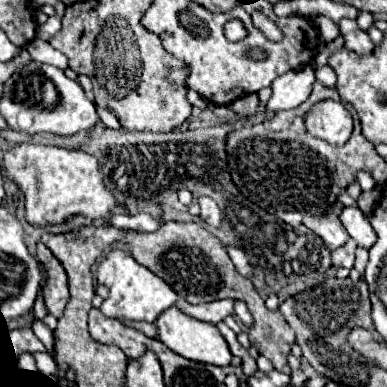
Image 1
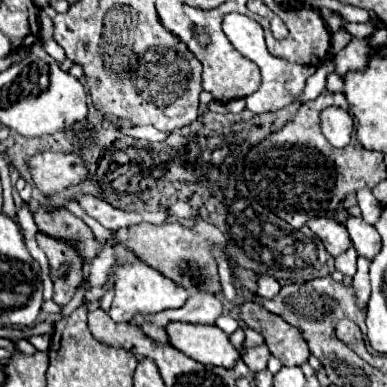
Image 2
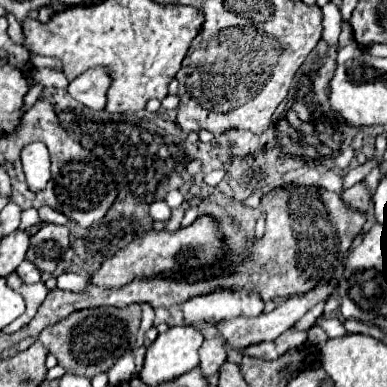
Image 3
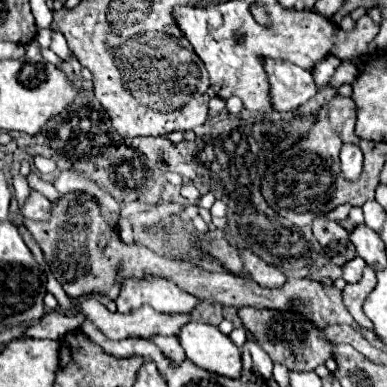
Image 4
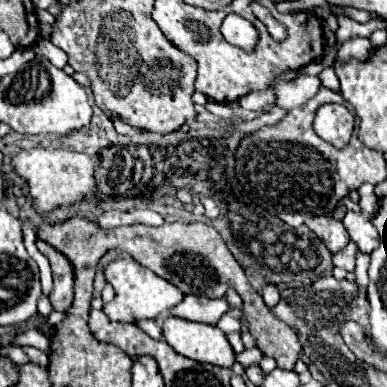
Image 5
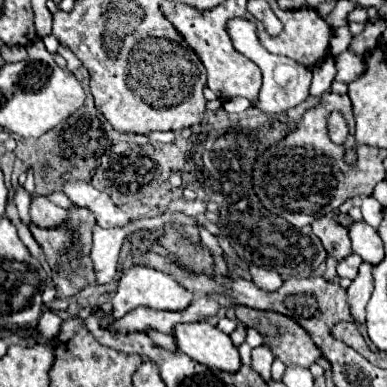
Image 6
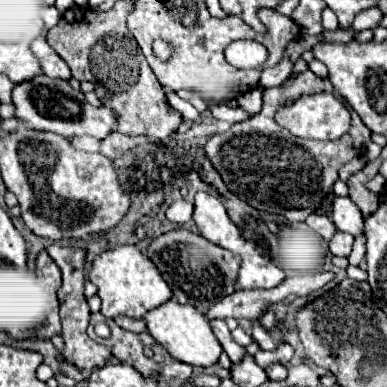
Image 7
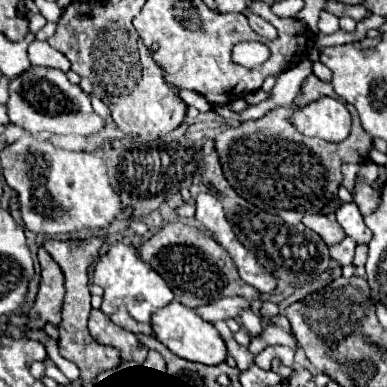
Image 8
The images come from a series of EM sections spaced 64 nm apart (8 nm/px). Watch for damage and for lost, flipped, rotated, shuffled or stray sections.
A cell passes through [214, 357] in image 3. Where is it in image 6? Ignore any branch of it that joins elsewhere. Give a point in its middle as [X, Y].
[166, 341]

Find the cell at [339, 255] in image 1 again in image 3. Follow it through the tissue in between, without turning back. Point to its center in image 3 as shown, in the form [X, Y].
[31, 275]

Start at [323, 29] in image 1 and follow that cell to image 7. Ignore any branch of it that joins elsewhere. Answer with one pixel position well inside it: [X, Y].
[330, 22]

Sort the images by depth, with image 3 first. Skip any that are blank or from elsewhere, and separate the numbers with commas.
3, 4, 6, 2, 5, 1, 8, 7

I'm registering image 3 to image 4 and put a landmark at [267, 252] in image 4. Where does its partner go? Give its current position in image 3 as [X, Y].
[119, 252]

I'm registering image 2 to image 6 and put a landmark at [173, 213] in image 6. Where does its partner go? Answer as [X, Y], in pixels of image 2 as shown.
[173, 213]

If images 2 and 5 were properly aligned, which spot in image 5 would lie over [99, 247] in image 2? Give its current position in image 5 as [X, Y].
[99, 247]

